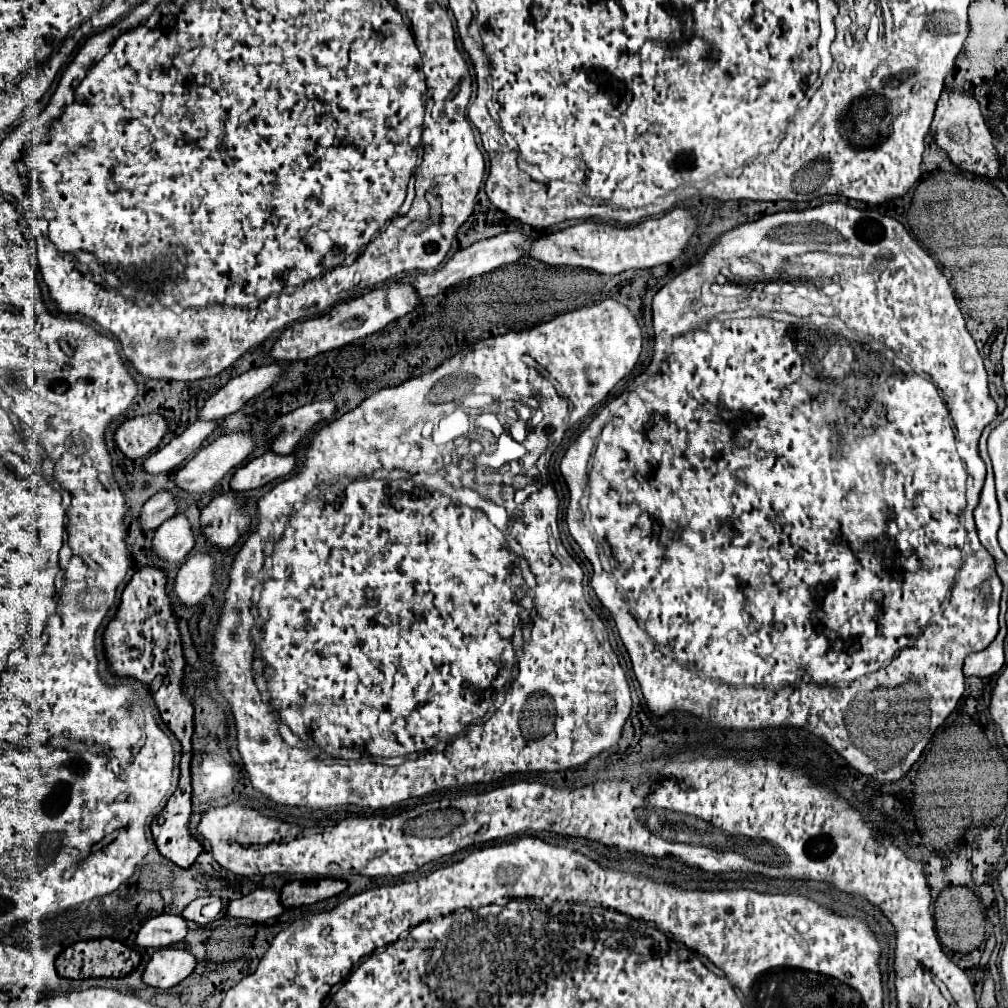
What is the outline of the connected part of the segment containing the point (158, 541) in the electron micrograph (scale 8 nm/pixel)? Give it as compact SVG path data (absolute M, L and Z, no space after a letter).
M183 513L173 515L153 537L153 553L165 561L181 561L195 545L195 533L189 519Z

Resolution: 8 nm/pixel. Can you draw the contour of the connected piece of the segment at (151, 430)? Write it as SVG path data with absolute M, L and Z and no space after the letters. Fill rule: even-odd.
M149 413L127 419L119 425L115 431L115 443L129 459L139 459L157 449L167 431L167 419L161 413Z

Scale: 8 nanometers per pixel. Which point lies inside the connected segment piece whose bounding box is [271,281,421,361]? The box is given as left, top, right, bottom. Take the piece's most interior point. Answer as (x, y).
(371, 312)

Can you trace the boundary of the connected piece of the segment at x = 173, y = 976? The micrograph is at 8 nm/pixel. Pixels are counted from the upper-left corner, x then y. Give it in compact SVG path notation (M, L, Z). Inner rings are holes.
M175 947L157 949L151 961L147 963L143 981L151 987L169 989L181 983L187 975L191 975L195 965L197 959L189 949L175 949Z

